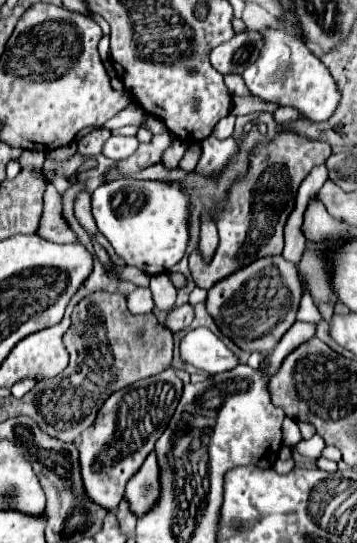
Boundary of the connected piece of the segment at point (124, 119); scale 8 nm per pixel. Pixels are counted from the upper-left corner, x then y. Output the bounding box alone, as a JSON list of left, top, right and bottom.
[103,103,144,131]

